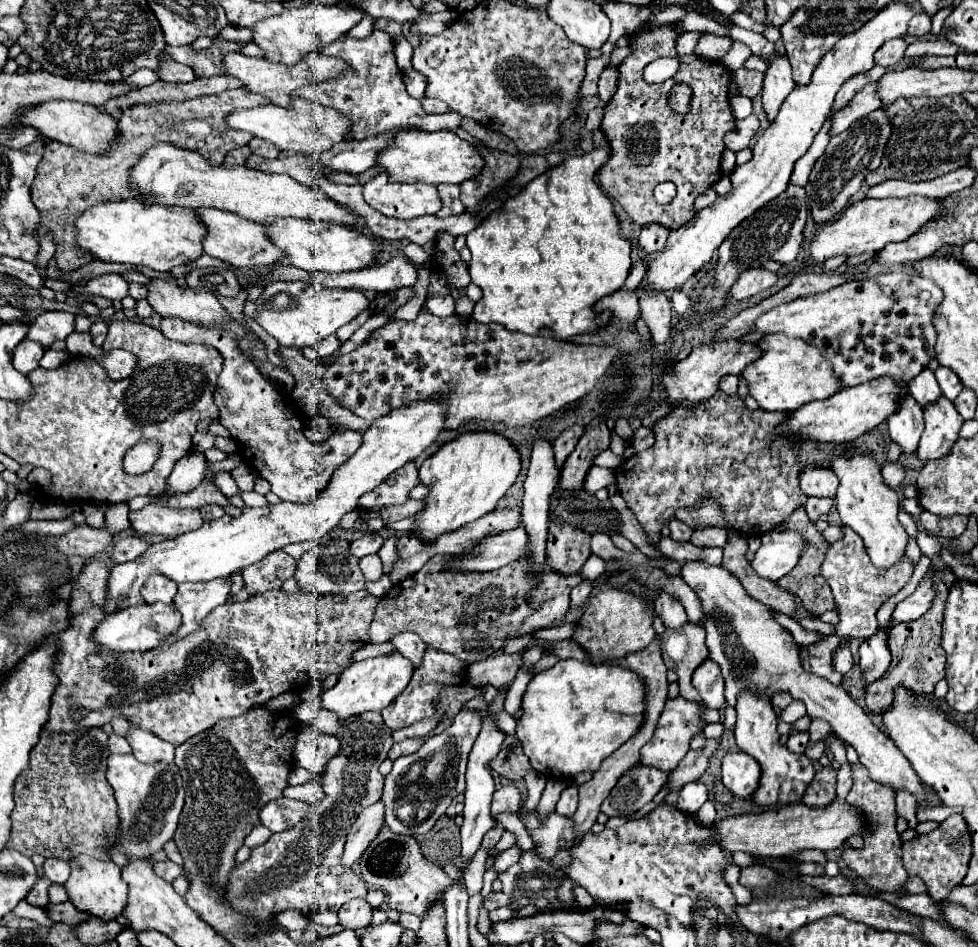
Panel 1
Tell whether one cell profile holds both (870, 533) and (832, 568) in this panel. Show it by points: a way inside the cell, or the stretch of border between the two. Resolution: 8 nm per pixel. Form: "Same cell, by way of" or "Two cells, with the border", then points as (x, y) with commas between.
Two cells, with the border (843, 525), (856, 532), (860, 536), (861, 541), (864, 541), (866, 552), (877, 569), (892, 569), (892, 566), (903, 561), (905, 555)

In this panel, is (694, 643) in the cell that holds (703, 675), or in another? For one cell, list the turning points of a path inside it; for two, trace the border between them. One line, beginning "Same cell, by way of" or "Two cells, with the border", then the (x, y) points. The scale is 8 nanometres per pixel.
Two cells, with the border (709, 657), (694, 670), (691, 681), (709, 709), (722, 711)

